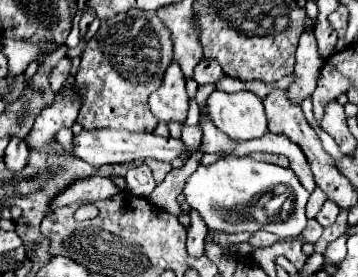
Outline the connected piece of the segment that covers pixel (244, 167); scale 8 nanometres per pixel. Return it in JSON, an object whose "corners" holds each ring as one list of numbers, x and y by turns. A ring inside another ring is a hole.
{"corners":[[230,155,230,157,218,159,216,163,208,165,208,167,200,165,188,177,186,187,184,187,184,195,186,195,188,205,192,209,196,209,202,215,202,219,206,221,208,229,214,229,214,231,238,233,238,231,266,229,266,231,278,235,280,239,296,239,296,237,300,237,300,233,306,227,304,205,306,205,310,193,300,185,294,171,278,167,278,165,270,165,270,163,260,163,260,161,254,161,250,157,232,157],[280,183,284,183,292,193,292,197,290,197,292,205,290,205,288,215,284,215,278,221,264,223,264,225,258,223,254,217,246,217,246,209,256,205,264,193,270,193]]}

